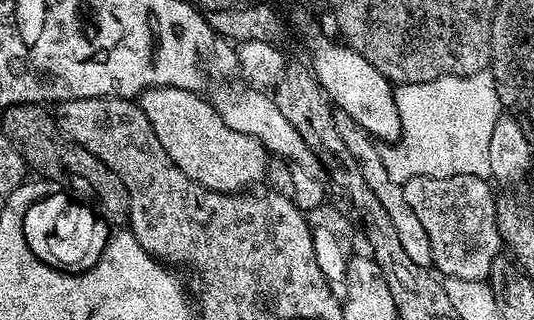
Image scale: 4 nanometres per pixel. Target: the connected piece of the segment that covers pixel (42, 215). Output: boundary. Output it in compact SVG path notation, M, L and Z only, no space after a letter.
M53 192L40 201L34 199L22 218L22 232L26 244L39 261L72 274L87 272L104 253L111 226L90 205L63 192Z

